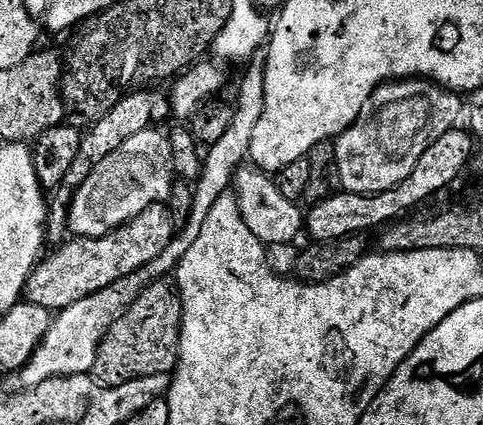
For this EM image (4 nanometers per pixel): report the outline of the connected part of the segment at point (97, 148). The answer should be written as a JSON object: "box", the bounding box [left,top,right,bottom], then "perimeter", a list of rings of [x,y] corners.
{"box":[46,90,164,244],"perimeter":[[[137,90],[126,94],[116,104],[116,108],[112,108],[106,114],[101,115],[91,125],[95,126],[90,131],[88,129],[85,131],[76,161],[73,162],[72,168],[68,168],[68,176],[64,176],[62,185],[58,187],[49,203],[46,220],[47,243],[61,244],[67,241],[70,229],[70,201],[74,198],[74,193],[80,188],[80,184],[84,184],[84,180],[88,180],[88,176],[92,176],[92,168],[96,168],[96,164],[100,164],[100,160],[104,160],[104,156],[112,156],[112,152],[116,152],[116,148],[120,148],[120,144],[124,144],[124,140],[136,136],[136,132],[144,132],[155,125],[154,117],[157,116],[158,109],[161,106],[163,109],[164,106],[163,95],[161,98],[160,95],[153,94],[150,90]]]}

